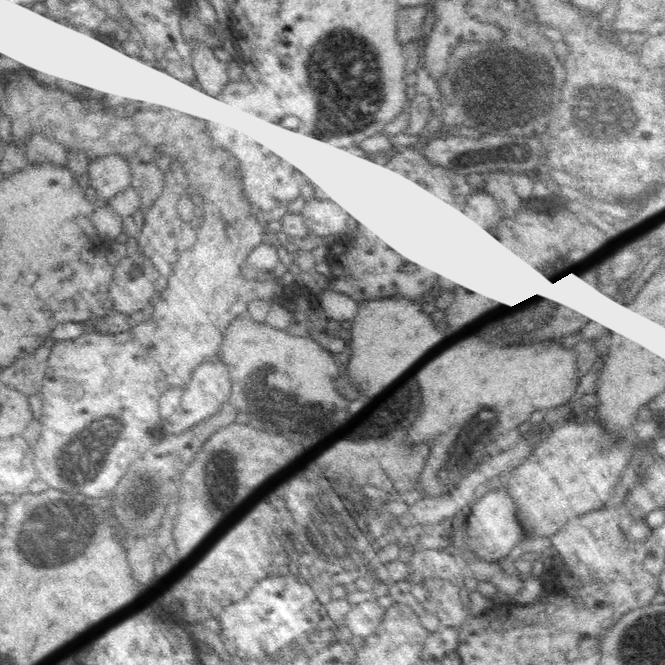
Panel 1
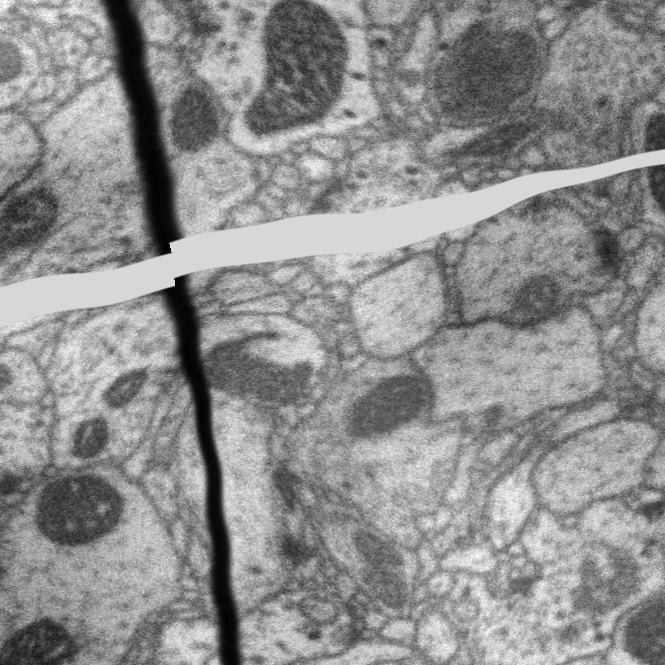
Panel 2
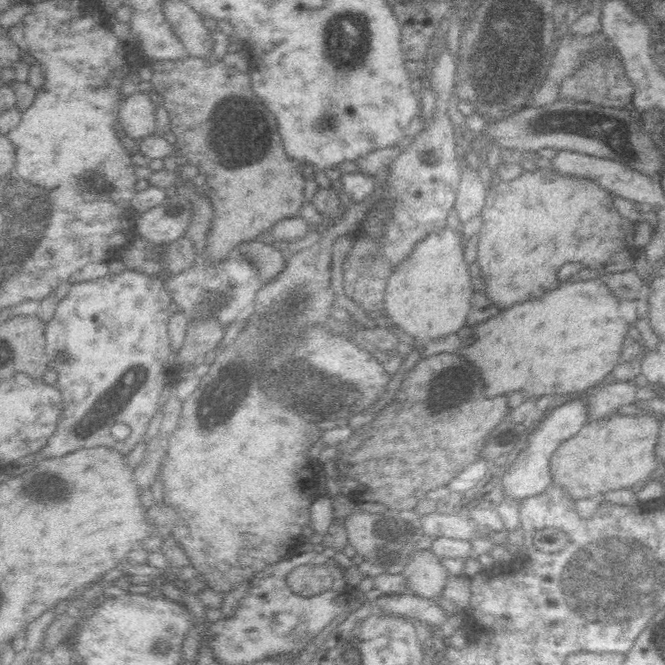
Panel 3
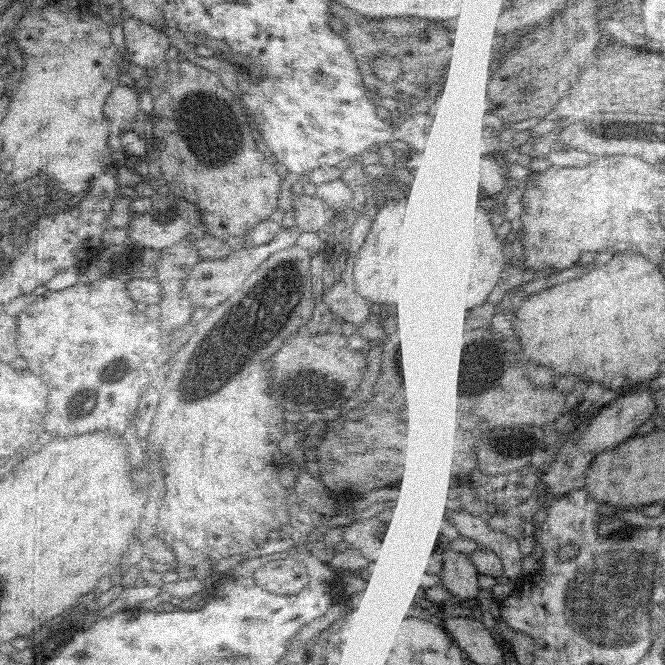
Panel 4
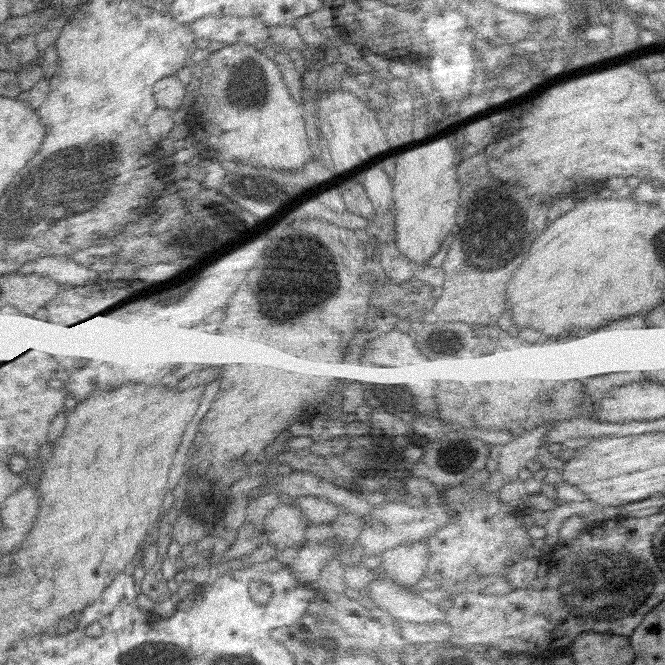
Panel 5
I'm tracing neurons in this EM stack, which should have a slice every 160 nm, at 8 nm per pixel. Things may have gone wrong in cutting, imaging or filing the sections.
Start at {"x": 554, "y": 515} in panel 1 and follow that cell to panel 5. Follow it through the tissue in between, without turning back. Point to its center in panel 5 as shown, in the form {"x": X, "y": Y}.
{"x": 616, "y": 472}

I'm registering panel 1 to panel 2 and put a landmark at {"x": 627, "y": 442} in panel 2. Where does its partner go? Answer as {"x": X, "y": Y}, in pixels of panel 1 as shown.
{"x": 608, "y": 447}

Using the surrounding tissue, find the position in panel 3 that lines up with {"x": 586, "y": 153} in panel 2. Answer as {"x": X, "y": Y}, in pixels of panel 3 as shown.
{"x": 595, "y": 155}

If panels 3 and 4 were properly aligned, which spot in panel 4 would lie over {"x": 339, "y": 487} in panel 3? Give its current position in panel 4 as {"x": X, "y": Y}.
{"x": 309, "y": 479}

